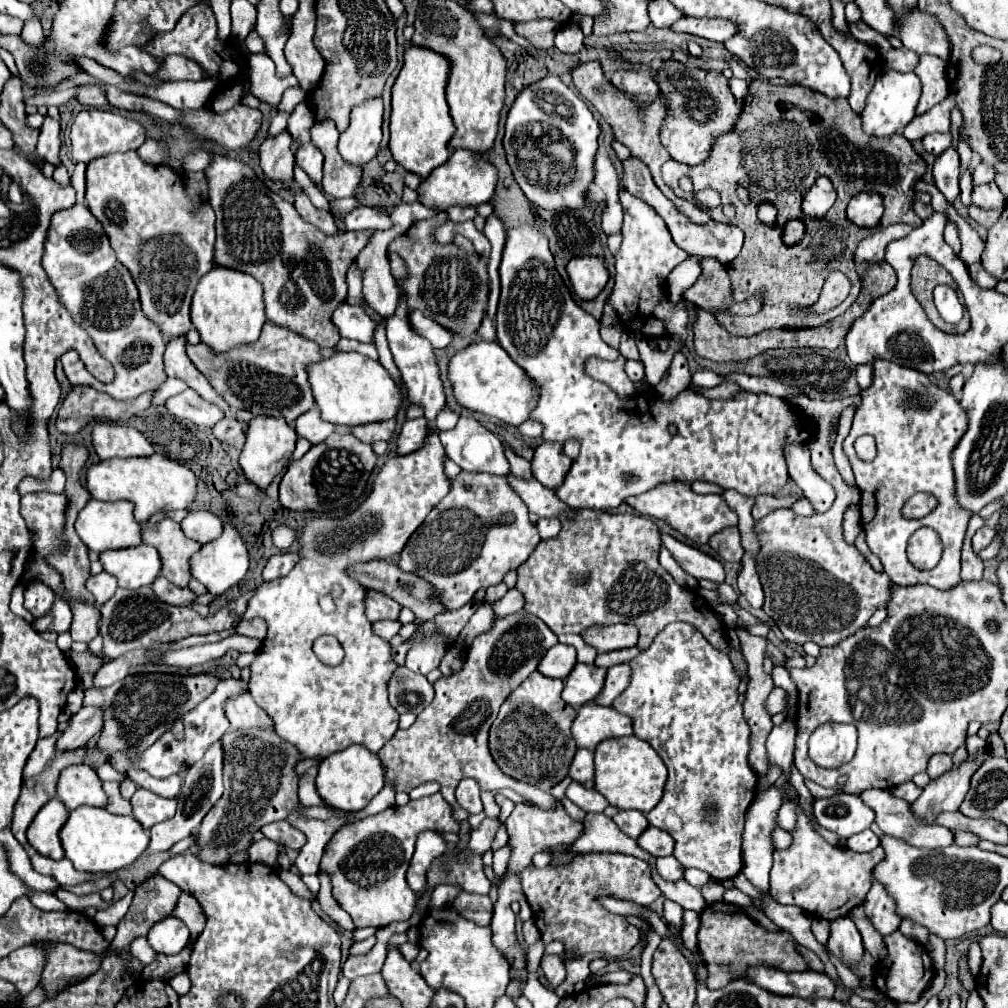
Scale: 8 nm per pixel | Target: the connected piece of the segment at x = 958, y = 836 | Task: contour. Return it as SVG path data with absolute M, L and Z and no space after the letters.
M955 832L955 844L957 846L977 846L979 836L971 834L971 832Z

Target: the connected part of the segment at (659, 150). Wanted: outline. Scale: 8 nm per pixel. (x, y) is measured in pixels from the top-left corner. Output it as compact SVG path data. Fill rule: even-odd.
M595 60L595 62L585 62L585 64L575 66L575 68L571 70L571 76L573 76L573 84L575 84L575 88L579 90L579 94L581 94L587 102L591 102L593 108L609 122L609 126L613 128L615 140L619 140L623 146L627 146L627 148L631 150L633 156L641 158L641 160L647 164L647 167L651 170L653 181L659 186L659 190L677 206L677 210L681 210L681 212L683 212L691 222L695 222L695 224L705 224L705 222L709 222L711 218L709 218L709 214L707 214L705 210L697 208L693 202L687 202L687 200L677 198L677 196L671 192L671 188L663 182L661 167L671 158L671 156L667 154L667 150L661 146L661 142L659 142L659 126L661 126L663 118L665 118L665 108L667 108L665 100L663 100L663 98L655 100L655 102L647 108L645 114L639 114L637 108L603 76L601 64L599 64L597 60Z

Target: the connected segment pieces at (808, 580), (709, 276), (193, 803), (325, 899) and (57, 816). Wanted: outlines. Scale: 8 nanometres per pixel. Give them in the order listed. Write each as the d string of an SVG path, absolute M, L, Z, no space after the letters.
M807 396L787 398L797 410L815 420L815 438L811 440L813 468L836 491L836 498L829 512L817 516L795 516L789 508L775 510L755 522L759 540L759 552L755 556L757 574L765 592L763 610L781 628L785 640L805 644L815 642L819 646L835 646L841 640L855 634L867 624L871 614L887 606L891 580L885 572L875 572L859 550L843 540L841 520L851 502L859 502L857 488L847 488L839 476L831 450L827 446L829 432L839 420L841 410L849 404L859 404L859 396L821 402Z
M703 258L699 264L701 264L701 276L693 286L689 286L683 292L683 298L709 312L717 308L729 308L733 312L739 312L741 306L729 298L731 284L725 266L713 258Z
M217 740L215 744L209 746L209 750L205 752L205 756L187 770L187 774L183 778L181 792L177 794L177 814L171 820L165 820L165 822L155 824L151 828L151 832L149 832L151 834L151 842L149 842L149 848L145 850L145 856L157 854L157 852L165 852L175 842L187 838L193 830L197 830L197 824L201 824L203 816L217 802L217 798L223 794L221 776L223 776L223 742Z
M318 871L320 890L317 900L322 910L333 919L343 930L354 931L355 925L349 914L345 912L332 896L330 876L325 872Z
M51 798L33 818L29 830L27 830L27 840L29 844L43 856L49 856L53 860L63 858L63 848L59 842L59 830L65 824L69 812L67 808L57 800Z

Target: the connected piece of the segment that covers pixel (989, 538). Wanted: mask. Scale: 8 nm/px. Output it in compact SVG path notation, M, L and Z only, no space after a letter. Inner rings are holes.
M983 526L981 530L977 530L975 536L973 536L973 550L979 552L979 550L987 548L987 546L993 542L995 534L997 534L997 532L995 532L993 528L989 528L989 526Z

